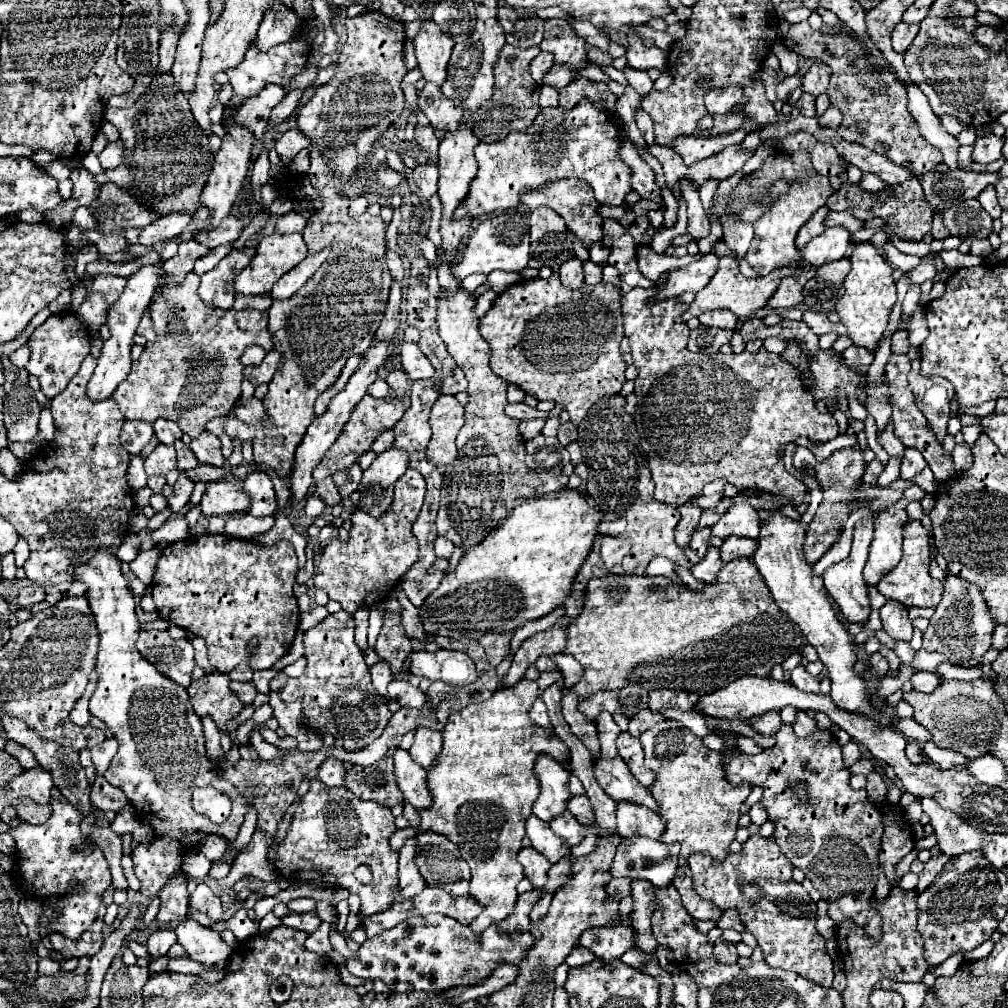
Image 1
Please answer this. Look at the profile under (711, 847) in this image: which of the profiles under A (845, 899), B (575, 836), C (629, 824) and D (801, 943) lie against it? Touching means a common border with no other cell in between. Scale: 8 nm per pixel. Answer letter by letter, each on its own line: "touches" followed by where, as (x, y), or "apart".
A: touches (728, 778)
B: apart
C: touches (664, 824)
D: touches (692, 876)

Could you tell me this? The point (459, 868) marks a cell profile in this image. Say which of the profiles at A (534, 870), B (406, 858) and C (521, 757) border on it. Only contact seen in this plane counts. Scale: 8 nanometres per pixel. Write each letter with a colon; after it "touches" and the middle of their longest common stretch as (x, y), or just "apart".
A: apart
B: touches (416, 863)
C: touches (458, 850)

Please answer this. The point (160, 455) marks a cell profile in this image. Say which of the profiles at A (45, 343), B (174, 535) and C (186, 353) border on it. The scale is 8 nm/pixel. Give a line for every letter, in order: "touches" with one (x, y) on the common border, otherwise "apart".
A: apart
B: apart
C: apart

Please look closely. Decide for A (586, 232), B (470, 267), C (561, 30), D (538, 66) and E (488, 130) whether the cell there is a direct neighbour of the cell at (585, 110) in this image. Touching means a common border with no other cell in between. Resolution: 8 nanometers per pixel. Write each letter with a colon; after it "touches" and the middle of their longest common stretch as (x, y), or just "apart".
A: touches (560, 179)
B: touches (501, 211)
C: apart
D: apart
E: touches (512, 131)

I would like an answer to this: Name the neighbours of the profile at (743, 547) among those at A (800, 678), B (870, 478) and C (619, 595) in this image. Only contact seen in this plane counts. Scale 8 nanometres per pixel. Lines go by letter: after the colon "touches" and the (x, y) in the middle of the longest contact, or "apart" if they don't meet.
A: apart
B: apart
C: touches (739, 558)

